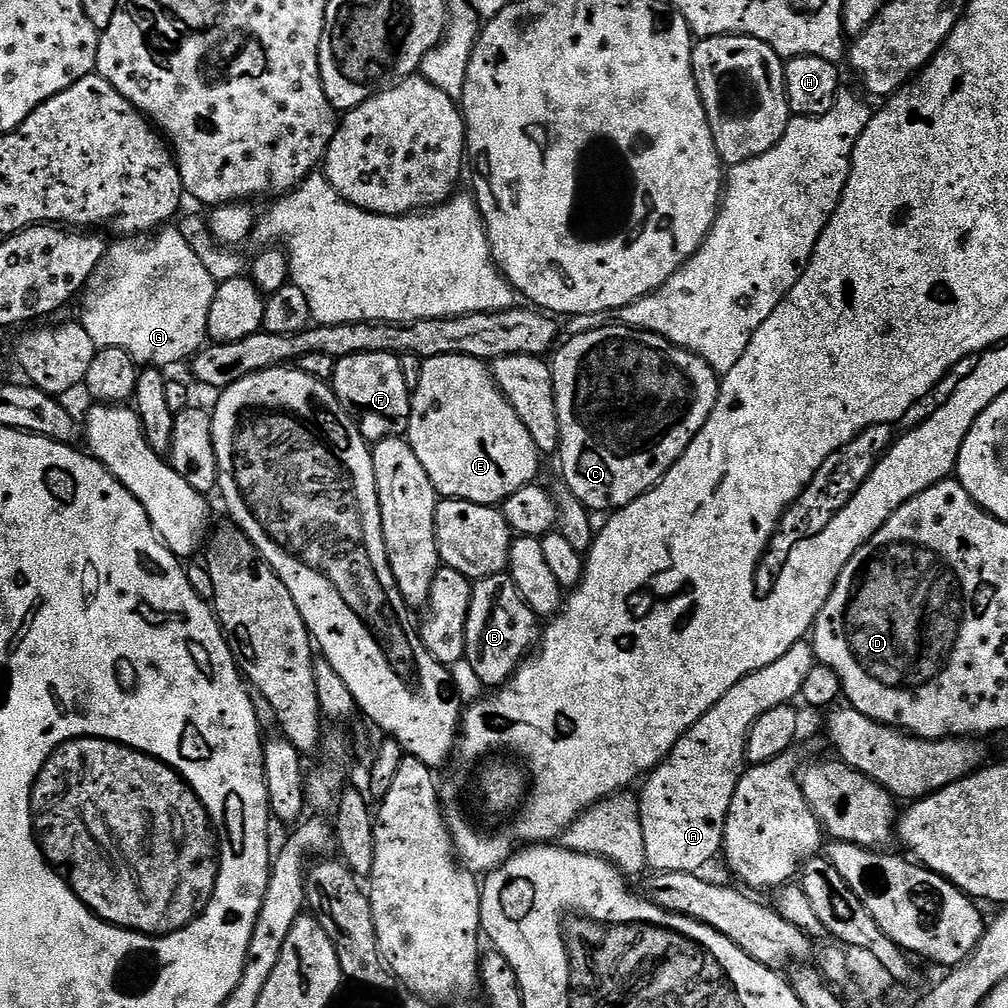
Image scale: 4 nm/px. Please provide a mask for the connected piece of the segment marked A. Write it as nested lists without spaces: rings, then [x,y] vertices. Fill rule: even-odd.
[[[803,639],[790,646],[778,662],[746,674],[738,686],[730,686],[716,705],[682,734],[680,741],[668,751],[667,758],[647,773],[638,799],[642,842],[648,868],[653,873],[699,873],[704,870],[700,868],[721,855],[727,811],[746,764],[744,751],[750,726],[766,710],[792,704],[801,695],[807,674],[817,664],[811,643]]]

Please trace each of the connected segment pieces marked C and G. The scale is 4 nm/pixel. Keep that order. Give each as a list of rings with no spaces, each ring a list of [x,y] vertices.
[[[601,326],[590,330],[586,334],[568,336],[565,339],[565,344],[562,345],[563,343],[561,343],[555,349],[550,360],[552,381],[554,382],[554,398],[558,410],[558,430],[560,431],[558,457],[560,456],[560,472],[564,475],[561,476],[562,482],[585,508],[593,513],[604,512],[603,514],[611,513],[617,508],[625,508],[627,504],[637,500],[643,492],[649,492],[671,470],[674,462],[678,462],[678,458],[682,458],[686,446],[690,446],[690,442],[694,442],[698,430],[702,430],[702,426],[706,426],[706,418],[710,418],[710,414],[718,402],[721,381],[718,373],[700,356],[694,355],[693,352],[687,352],[685,348],[679,348],[676,344],[671,344],[669,340],[658,334],[642,332],[638,328],[611,327]]]
[[[161,227],[151,238],[137,239],[140,240],[137,244],[132,241],[135,239],[124,239],[128,240],[113,248],[111,245],[105,251],[103,260],[88,281],[82,296],[84,313],[78,316],[79,324],[86,330],[86,334],[90,334],[90,342],[94,342],[96,349],[126,350],[126,354],[130,354],[130,358],[134,358],[140,366],[155,366],[164,370],[167,364],[191,361],[208,340],[210,306],[214,302],[218,282],[210,270],[202,266],[202,258],[194,254],[190,242],[186,242],[179,227]]]

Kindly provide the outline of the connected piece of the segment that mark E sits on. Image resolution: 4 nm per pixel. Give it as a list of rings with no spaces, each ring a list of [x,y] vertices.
[[[435,356],[423,361],[418,388],[412,392],[406,439],[414,454],[418,454],[418,462],[422,462],[426,474],[430,474],[430,482],[437,493],[449,500],[503,505],[510,494],[537,479],[536,471],[542,460],[542,453],[534,446],[534,438],[530,438],[530,430],[522,426],[522,418],[518,418],[508,399],[500,393],[491,367],[469,356]]]

